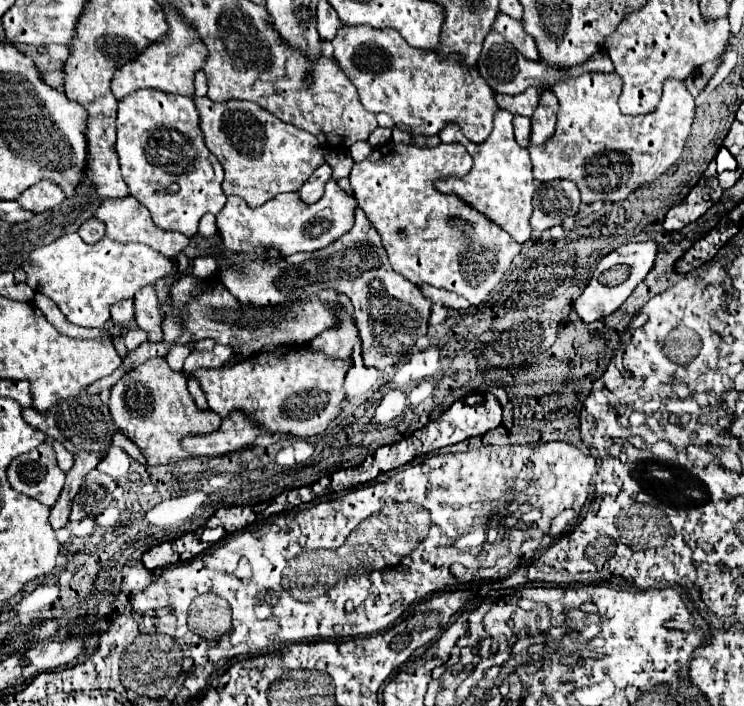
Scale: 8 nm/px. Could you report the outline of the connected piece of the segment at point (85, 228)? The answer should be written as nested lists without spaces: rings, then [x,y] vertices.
[[[95,218],[85,220],[85,222],[81,224],[81,228],[77,230],[77,234],[79,234],[85,242],[93,244],[93,242],[97,242],[97,240],[101,240],[101,238],[105,236],[105,224],[101,224],[101,222],[95,220]]]

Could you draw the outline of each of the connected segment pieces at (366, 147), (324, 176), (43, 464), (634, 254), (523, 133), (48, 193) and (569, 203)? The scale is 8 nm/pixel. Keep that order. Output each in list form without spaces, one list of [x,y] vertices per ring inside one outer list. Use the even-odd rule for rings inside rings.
[[[355,142],[355,144],[349,148],[349,152],[351,152],[351,156],[353,156],[355,162],[361,162],[361,160],[365,160],[365,158],[371,156],[373,146],[371,146],[369,142]]]
[[[321,164],[321,166],[311,174],[311,178],[301,186],[299,196],[301,196],[305,202],[317,202],[317,200],[323,196],[323,188],[325,188],[327,180],[331,180],[331,166],[329,166],[329,164]]]
[[[47,440],[31,452],[17,456],[7,468],[7,478],[17,492],[53,506],[61,494],[65,472],[59,470],[53,444]]]
[[[655,240],[629,242],[629,244],[623,244],[617,250],[609,252],[607,256],[603,256],[599,260],[599,266],[595,268],[589,284],[585,286],[585,290],[581,292],[581,296],[573,304],[577,314],[579,314],[579,318],[583,322],[595,322],[595,320],[615,312],[617,306],[621,306],[629,298],[629,294],[635,290],[635,286],[641,280],[645,280],[645,276],[649,274],[649,270],[655,264],[657,250],[659,250],[659,244]]]
[[[519,114],[513,116],[513,126],[515,126],[515,140],[519,146],[527,146],[529,144],[529,136],[531,136],[531,122],[529,118],[523,118]]]
[[[41,180],[37,184],[33,184],[31,188],[27,188],[19,198],[17,202],[25,208],[25,210],[31,210],[31,212],[45,212],[49,208],[55,208],[59,206],[61,202],[65,200],[61,188],[49,180]]]
[[[549,180],[535,190],[531,228],[543,232],[577,214],[579,190],[571,180]]]

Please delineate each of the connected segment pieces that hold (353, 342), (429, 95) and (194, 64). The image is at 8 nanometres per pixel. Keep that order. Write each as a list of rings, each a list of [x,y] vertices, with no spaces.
[[[323,302],[337,318],[337,324],[319,336],[315,336],[311,342],[307,342],[307,348],[325,354],[327,358],[335,360],[351,360],[355,346],[361,342],[359,340],[359,330],[355,326],[353,316],[347,312],[345,304],[341,302]]]
[[[363,24],[343,26],[333,38],[333,48],[335,60],[355,84],[365,110],[389,114],[399,130],[411,136],[437,136],[445,126],[457,124],[471,142],[483,142],[489,136],[499,110],[495,92],[475,68],[463,64],[461,56],[439,58],[435,50],[409,46],[393,28],[377,30]]]
[[[165,8],[165,14],[167,14],[169,26],[171,26],[169,36],[165,40],[151,44],[141,56],[127,62],[125,66],[121,66],[115,72],[115,76],[111,80],[111,88],[113,88],[113,94],[117,100],[123,100],[125,96],[129,96],[141,88],[193,96],[193,74],[197,70],[201,70],[203,60],[207,56],[207,48],[203,46],[197,32],[189,26],[189,22],[181,20],[181,16],[177,12],[173,12],[171,8]]]

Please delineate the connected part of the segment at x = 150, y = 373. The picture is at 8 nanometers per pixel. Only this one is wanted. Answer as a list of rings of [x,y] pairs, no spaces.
[[[151,358],[143,366],[127,372],[111,388],[109,410],[119,430],[135,444],[141,444],[147,464],[171,464],[189,458],[181,450],[179,440],[187,434],[207,434],[221,426],[221,416],[217,412],[197,408],[187,390],[187,378],[181,372],[173,372],[165,358]]]

